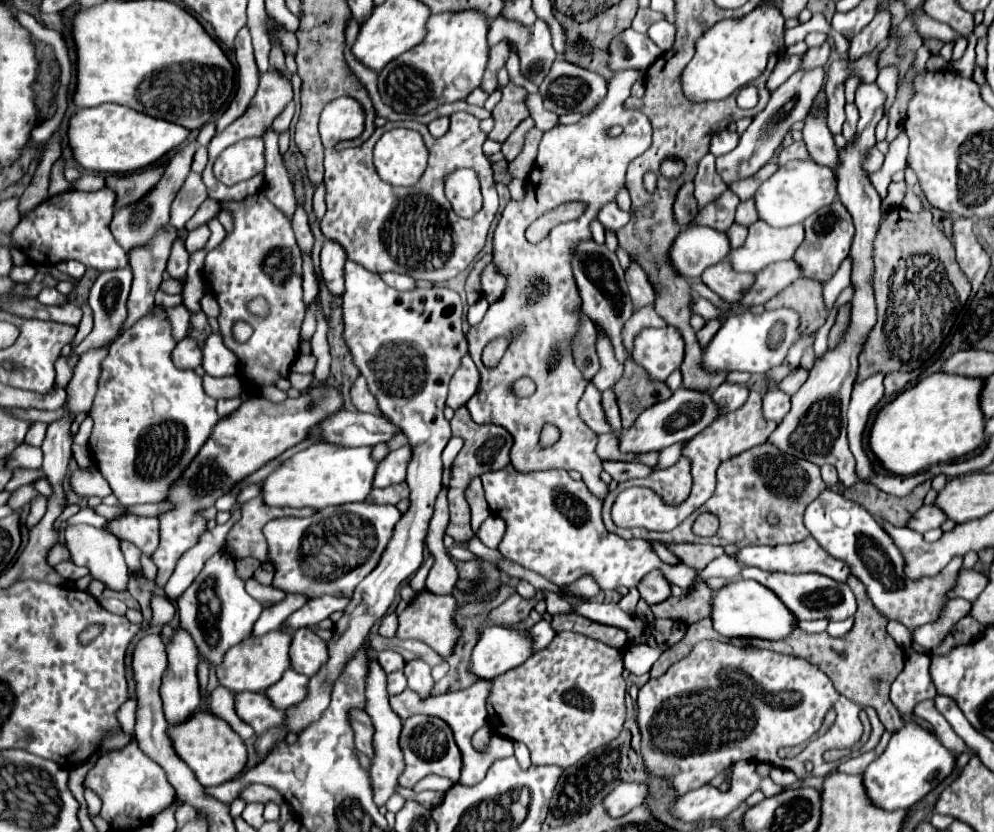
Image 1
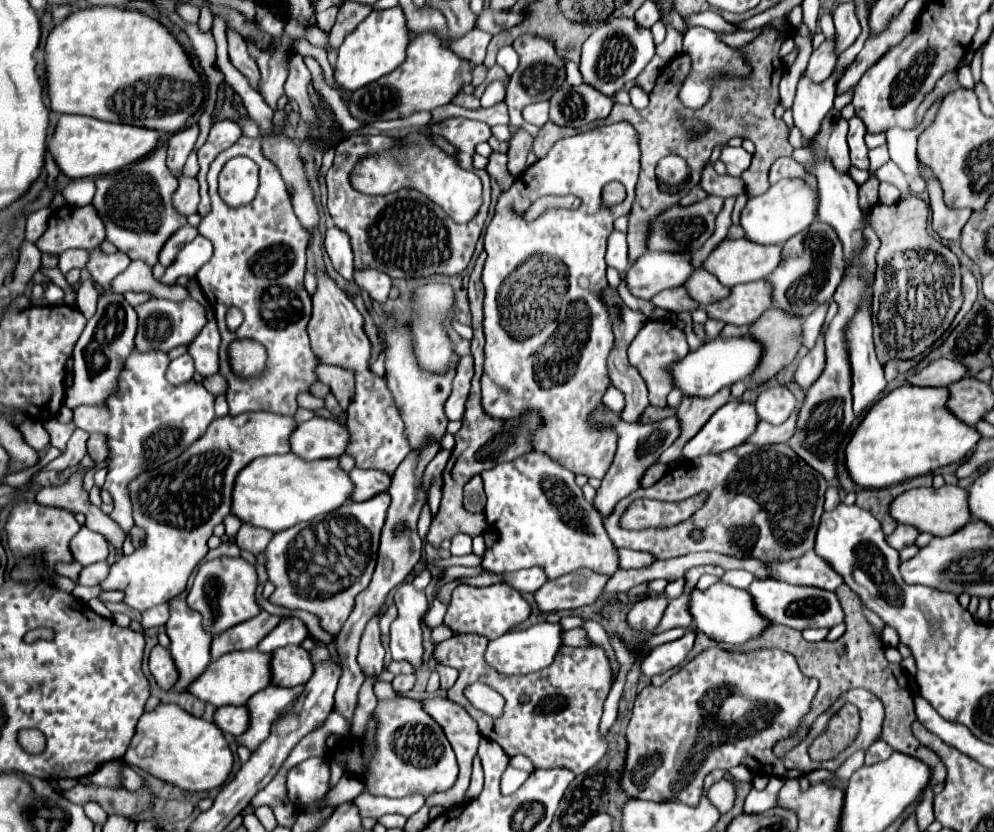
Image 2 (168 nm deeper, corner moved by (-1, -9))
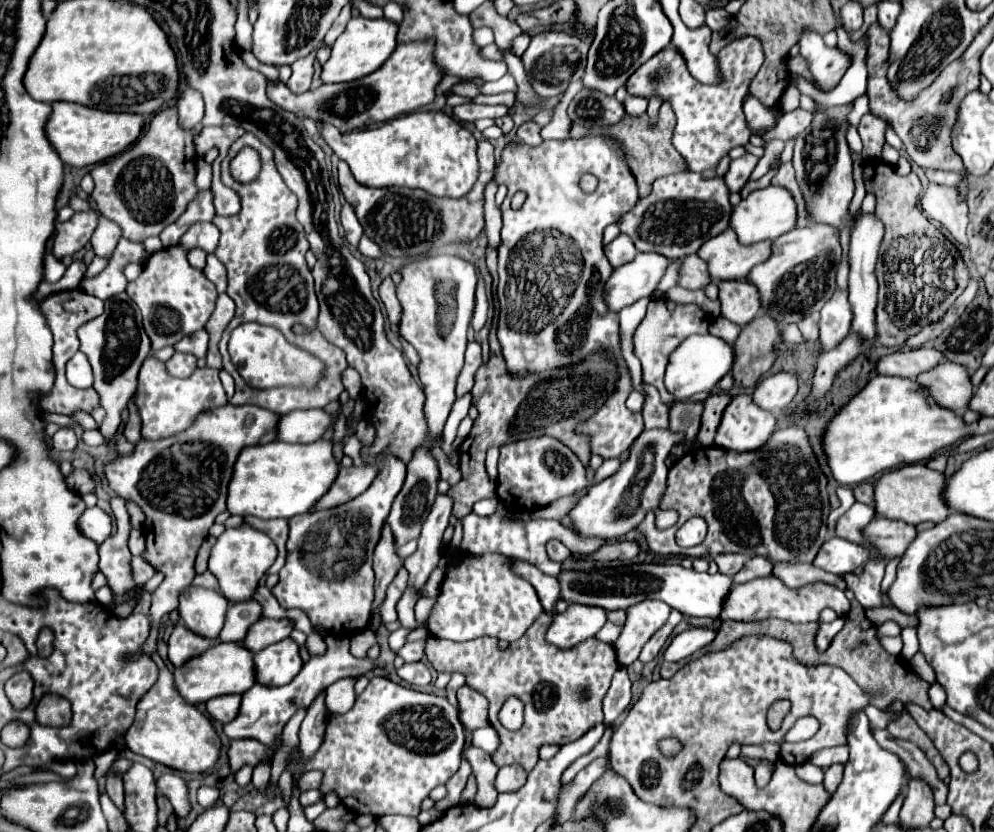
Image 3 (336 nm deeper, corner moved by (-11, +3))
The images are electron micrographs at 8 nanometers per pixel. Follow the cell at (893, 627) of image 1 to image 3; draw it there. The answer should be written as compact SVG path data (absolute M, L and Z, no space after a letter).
M920 651L911 658L909 665L914 673L916 673L921 679L929 682L930 684L936 682L935 671L927 660L925 660L925 657Z

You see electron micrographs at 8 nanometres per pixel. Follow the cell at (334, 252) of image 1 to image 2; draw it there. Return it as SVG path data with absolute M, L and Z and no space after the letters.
M329 228L325 234L325 250L331 258L333 268L345 280L353 280L353 250L349 244L349 236L339 228Z

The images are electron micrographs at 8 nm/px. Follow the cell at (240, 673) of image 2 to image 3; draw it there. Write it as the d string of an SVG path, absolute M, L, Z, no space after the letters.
M217 642L201 656L187 660L187 664L181 664L179 668L173 668L173 678L175 678L177 692L181 692L183 700L187 700L189 704L207 702L223 694L243 694L247 688L255 684L253 654L247 652L241 644Z

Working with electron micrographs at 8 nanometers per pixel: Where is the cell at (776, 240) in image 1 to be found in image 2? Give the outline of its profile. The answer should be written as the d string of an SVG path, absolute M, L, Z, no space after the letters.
M745 238L741 240L723 240L711 254L709 258L703 262L703 268L709 270L711 274L717 276L717 280L731 288L731 286L737 286L737 284L745 284L745 282L755 282L755 280L761 280L761 278L767 278L775 268L777 264L781 262L781 244L775 244L775 246L761 246L761 244L753 244Z

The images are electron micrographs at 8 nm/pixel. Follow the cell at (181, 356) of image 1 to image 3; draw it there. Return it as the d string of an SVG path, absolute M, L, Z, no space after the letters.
M173 354L167 362L165 362L165 368L171 376L175 378L187 378L193 374L193 370L197 368L197 358L191 356L191 354Z

